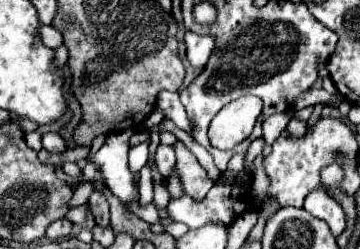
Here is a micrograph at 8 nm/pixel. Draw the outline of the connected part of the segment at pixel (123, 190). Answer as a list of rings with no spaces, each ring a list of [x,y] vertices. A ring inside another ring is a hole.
[[[131,129],[111,133],[105,141],[105,145],[95,153],[89,155],[85,161],[93,163],[99,173],[105,177],[105,185],[109,191],[137,217],[141,217],[147,223],[157,223],[159,213],[153,203],[141,207],[139,203],[139,189],[135,183],[133,173],[127,167],[127,151],[129,151],[129,137],[133,135]]]

